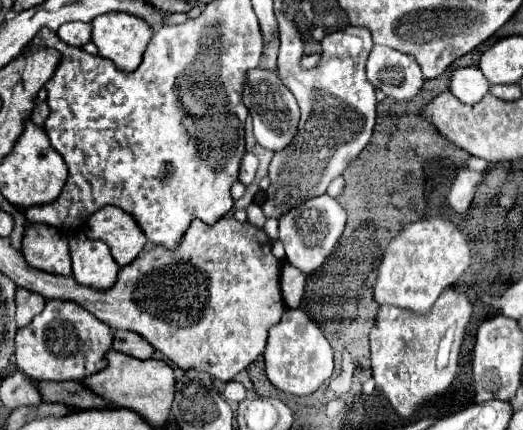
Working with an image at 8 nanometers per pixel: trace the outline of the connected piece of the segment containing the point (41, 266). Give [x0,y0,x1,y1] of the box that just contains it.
[21,224,71,276]

